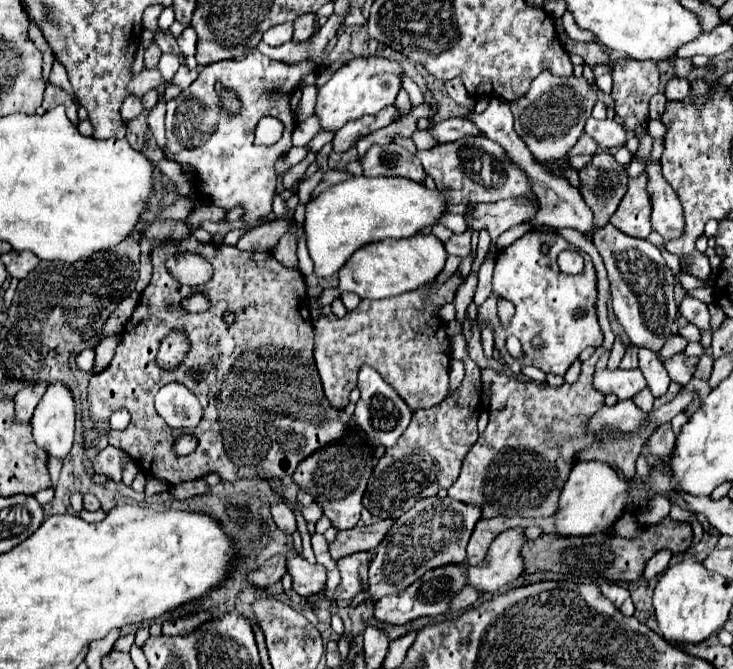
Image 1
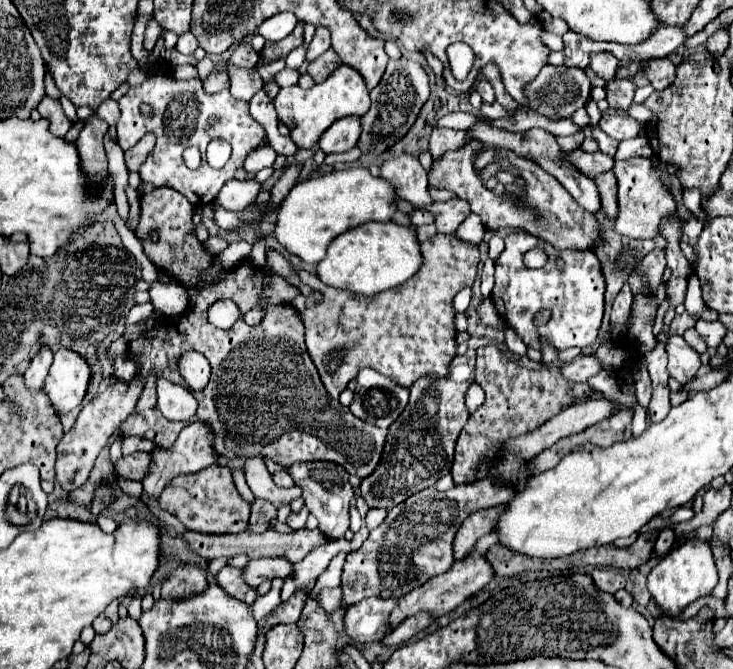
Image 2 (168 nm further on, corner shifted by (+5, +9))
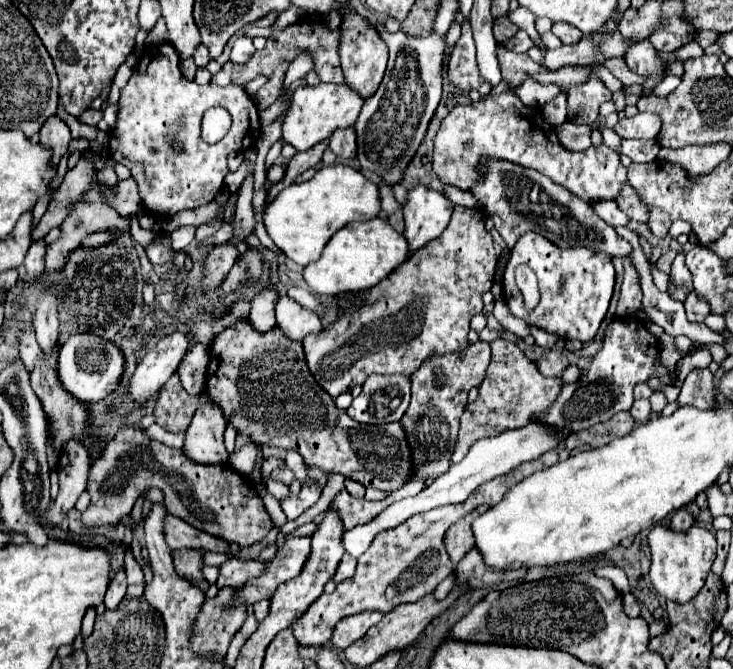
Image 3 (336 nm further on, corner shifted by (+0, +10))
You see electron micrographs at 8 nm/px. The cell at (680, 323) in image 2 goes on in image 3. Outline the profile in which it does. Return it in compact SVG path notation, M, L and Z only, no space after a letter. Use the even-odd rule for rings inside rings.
M689 294L685 300L685 310L687 310L687 320L689 322L703 322L705 316L709 314L709 304L701 298L697 298L697 294Z

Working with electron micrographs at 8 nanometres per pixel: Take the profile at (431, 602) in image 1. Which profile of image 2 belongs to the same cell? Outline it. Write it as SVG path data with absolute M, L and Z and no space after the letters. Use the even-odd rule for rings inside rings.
M364 599L344 613L344 633L350 643L368 643L384 639L382 627L386 627L386 615L394 609L396 599Z

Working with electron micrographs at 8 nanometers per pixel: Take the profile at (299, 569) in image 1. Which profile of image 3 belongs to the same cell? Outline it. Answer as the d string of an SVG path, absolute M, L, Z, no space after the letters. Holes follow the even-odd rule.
M237 558L227 560L225 564L221 564L221 572L219 572L219 580L217 586L235 586L235 588L243 588L251 578L259 578L259 574L267 572L267 564L261 560L253 560L253 562L241 562Z

